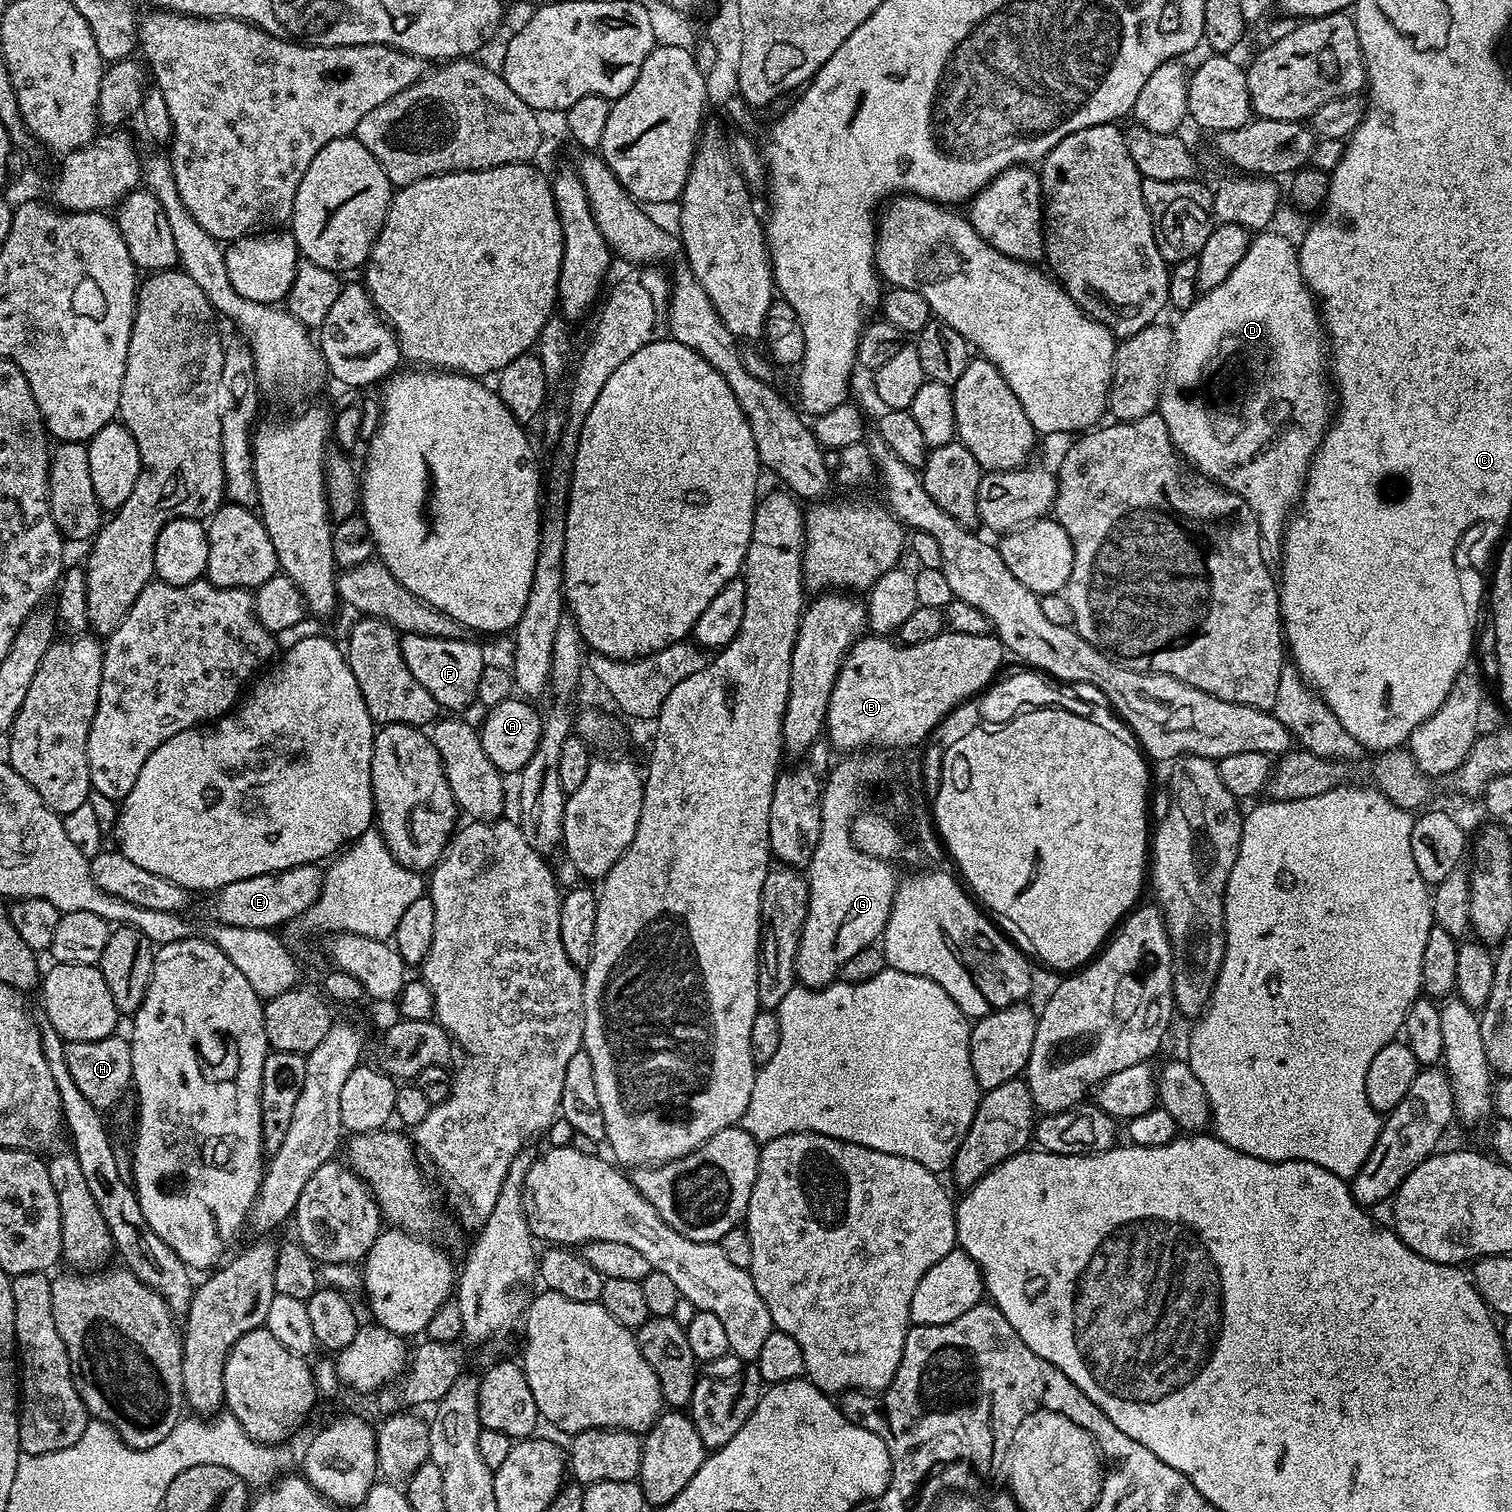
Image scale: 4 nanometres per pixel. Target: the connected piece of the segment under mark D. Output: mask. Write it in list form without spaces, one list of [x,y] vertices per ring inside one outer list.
[[[1264,230],[1259,234],[1253,235],[1248,241],[1248,249],[1246,250],[1246,255],[1242,257],[1242,262],[1238,262],[1238,266],[1234,266],[1234,270],[1230,270],[1230,278],[1226,278],[1226,282],[1222,282],[1222,286],[1214,286],[1214,290],[1197,295],[1196,299],[1192,301],[1192,305],[1179,313],[1180,321],[1174,324],[1176,348],[1172,351],[1172,365],[1168,368],[1168,375],[1164,381],[1164,390],[1160,397],[1160,407],[1158,409],[1158,415],[1164,419],[1170,430],[1172,445],[1175,446],[1176,451],[1180,453],[1181,457],[1189,465],[1196,464],[1195,471],[1199,475],[1206,476],[1210,480],[1215,480],[1217,484],[1227,488],[1229,492],[1235,492],[1237,496],[1242,497],[1248,507],[1256,513],[1260,527],[1264,530],[1274,527],[1275,524],[1281,523],[1280,525],[1283,525],[1291,517],[1294,509],[1297,507],[1300,493],[1304,490],[1304,482],[1308,479],[1308,465],[1312,462],[1312,455],[1320,448],[1320,444],[1324,440],[1324,435],[1328,433],[1329,427],[1334,420],[1334,396],[1330,391],[1330,372],[1326,367],[1326,360],[1324,364],[1324,352],[1326,356],[1326,329],[1322,323],[1322,312],[1318,307],[1317,297],[1312,295],[1311,288],[1304,283],[1304,275],[1300,273],[1300,253],[1297,245],[1295,243],[1291,244],[1286,237],[1279,236],[1278,233],[1272,231]]]

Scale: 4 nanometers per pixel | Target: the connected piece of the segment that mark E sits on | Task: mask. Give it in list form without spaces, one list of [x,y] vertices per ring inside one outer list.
[[[303,864],[294,866],[290,870],[271,872],[270,874],[258,874],[258,878],[242,878],[242,882],[230,882],[230,886],[219,889],[211,897],[212,917],[217,924],[226,926],[254,926],[255,928],[279,929],[279,924],[288,924],[292,919],[303,917],[311,904],[316,901],[322,890],[324,872],[320,864]]]

